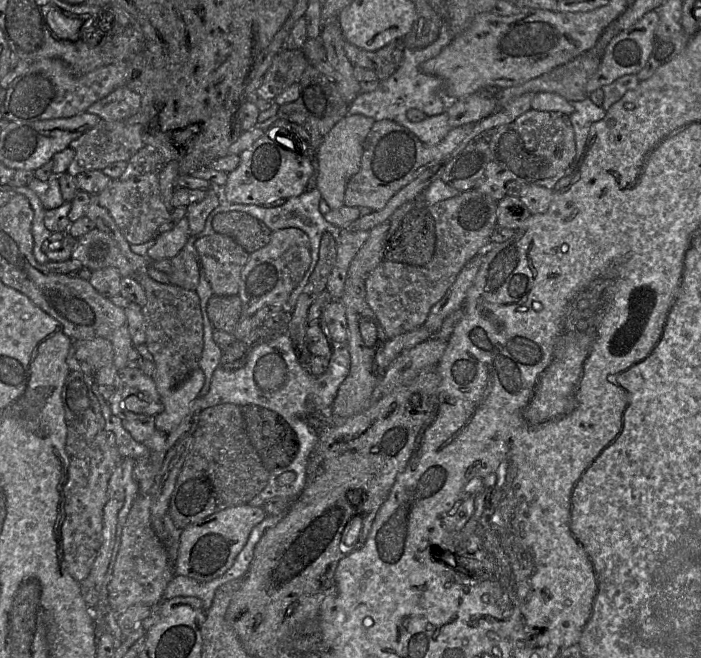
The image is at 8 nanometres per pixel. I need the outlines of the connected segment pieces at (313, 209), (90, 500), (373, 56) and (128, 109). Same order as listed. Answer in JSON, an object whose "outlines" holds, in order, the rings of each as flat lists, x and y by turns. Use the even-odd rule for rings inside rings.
{"outlines":[[[314,188,312,190,306,190,304,193,302,193,299,196,291,197,287,199,283,205,278,207,265,207,262,205,248,205,248,204,229,204,227,202,224,202,222,199,220,205,214,211,212,211,211,214,208,216,204,230,196,235,191,235,191,237,189,238,188,242,185,245,185,248,183,249,192,253,197,259,199,264,200,282,196,292,200,297,202,315,206,314,208,316,208,311,207,311,208,302,210,298,214,295,214,292,207,279,204,265,195,247,195,243,198,239,202,237,213,235,216,233,216,231,213,228,213,220,218,214,227,211,243,211,263,221,272,232,285,228,298,228,304,231,308,235,311,243,311,257,312,257,311,264,304,278,301,280,301,282,298,284,298,286,294,289,294,291,289,297,286,308,291,310,294,304,296,303,297,298,302,293,305,286,307,285,314,271,313,269,315,269,314,266,316,266,318,262,322,236,324,235,324,233,329,232,334,236,335,240,337,240,339,237,339,232,341,231,340,228,326,221,324,215,319,210,320,200,321,200,321,193,317,188]],[[101,430,78,454,71,457,65,484,64,520,61,525,63,561,66,571,78,582,90,573,101,546,103,510,108,501,108,483,121,456,114,433]],[[395,39,377,51,367,51,345,41,344,50,348,59,364,69,373,70,379,80,389,78,399,67,404,55,402,39]],[[126,85,120,86,88,107,88,113,96,114,102,120,122,121,141,110,141,96]]]}

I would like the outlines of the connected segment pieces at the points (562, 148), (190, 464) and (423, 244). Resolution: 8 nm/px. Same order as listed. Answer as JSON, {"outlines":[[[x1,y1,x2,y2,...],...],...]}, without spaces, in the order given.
{"outlines":[[[530,109,510,123,492,131,488,138,489,161,475,189,495,201,505,197,505,184,516,180,535,183,537,180,554,177,575,162,575,133,568,115]],[[225,403,203,409,193,433,192,448,178,474,168,514,173,524,183,530,188,525,200,522,216,512,248,504,267,485,269,474,246,434,240,406]],[[421,195,415,207,402,219,389,239,384,260,411,266,425,266,435,253,435,221,427,206,421,203]]]}

